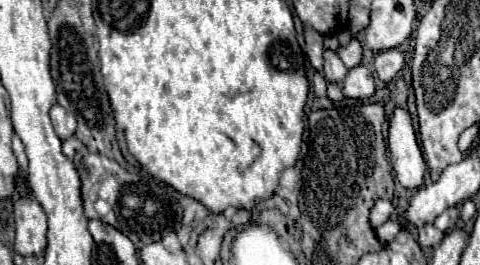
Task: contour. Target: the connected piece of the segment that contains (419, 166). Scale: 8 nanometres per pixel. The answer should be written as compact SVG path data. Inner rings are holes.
M396 106L388 124L388 148L396 178L406 188L418 188L424 182L426 164L416 142L416 132L406 108Z

